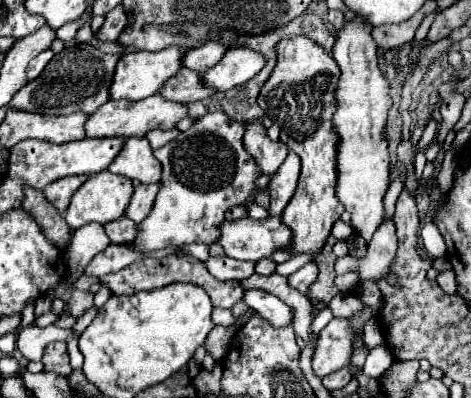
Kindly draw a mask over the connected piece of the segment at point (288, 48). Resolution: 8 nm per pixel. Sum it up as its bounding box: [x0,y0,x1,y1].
[258,37,344,255]

